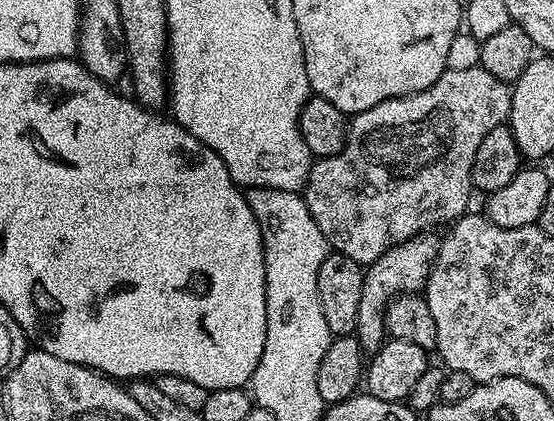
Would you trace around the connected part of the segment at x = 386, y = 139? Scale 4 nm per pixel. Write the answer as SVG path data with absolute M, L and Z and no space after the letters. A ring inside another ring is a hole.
M480 65L471 69L446 69L437 80L427 89L423 89L414 95L404 95L398 99L388 99L379 105L375 105L366 111L360 111L358 115L348 120L345 133L345 144L339 153L335 153L326 159L317 159L309 168L309 180L305 183L304 196L307 209L311 211L311 217L315 219L315 225L323 229L323 237L327 237L330 248L336 254L351 257L351 261L368 265L383 257L391 248L397 247L400 243L406 243L408 239L414 239L417 235L432 232L433 227L440 223L452 224L470 210L469 191L474 190L471 181L471 165L475 161L475 153L483 137L491 133L491 129L506 126L509 122L509 110L511 109L511 97L513 96L510 84L499 81L499 77L491 77L487 69Z

